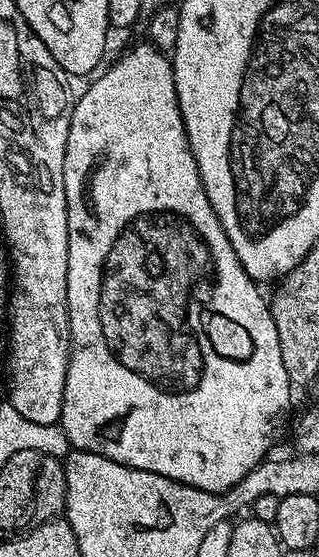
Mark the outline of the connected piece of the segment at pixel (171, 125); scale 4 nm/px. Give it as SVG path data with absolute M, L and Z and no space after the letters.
M143 43L135 47L131 53L126 53L111 69L103 68L101 72L93 78L94 82L87 87L74 103L72 119L68 127L68 143L64 151L64 191L66 192L66 206L68 207L68 267L70 268L70 278L68 279L68 315L70 316L70 362L68 371L64 379L64 403L62 404L62 420L60 429L66 432L66 437L71 441L75 450L86 449L89 453L99 453L113 461L124 463L133 469L143 469L164 475L173 481L183 481L186 485L191 485L197 489L203 489L209 493L223 493L228 491L248 471L252 471L260 462L267 460L270 444L274 437L282 433L282 428L286 425L286 412L290 409L290 392L292 386L288 379L288 371L284 371L284 359L280 359L280 339L276 335L276 323L270 314L270 306L267 298L262 298L259 286L244 271L240 259L236 259L236 251L232 251L232 243L228 243L228 235L224 235L224 227L212 211L212 203L208 203L208 195L204 191L204 183L198 174L196 159L190 150L188 135L184 127L184 119L180 115L180 107L176 99L176 83L174 82L174 66L171 58L167 54L159 53L158 48L149 43Z

